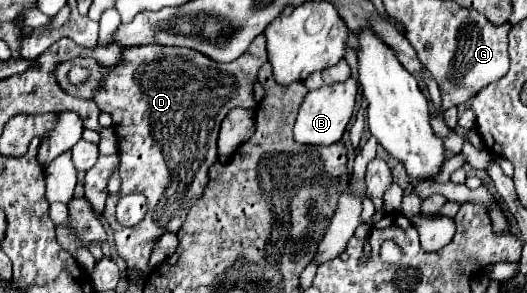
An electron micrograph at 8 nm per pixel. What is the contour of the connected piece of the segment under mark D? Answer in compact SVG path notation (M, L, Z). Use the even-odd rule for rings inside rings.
M258 35L248 51L232 63L216 63L186 47L140 45L124 49L120 63L112 69L106 69L92 57L56 65L54 77L68 95L94 99L100 111L112 115L122 175L118 195L144 193L148 199L146 219L136 227L124 227L114 219L118 195L106 199L104 219L112 227L118 255L126 261L126 267L136 267L148 275L148 257L156 237L168 231L180 231L188 209L200 199L200 193L204 193L208 171L218 159L216 141L222 119L234 107L256 107L254 81L264 63L266 37ZM74 65L82 65L90 71L90 79L80 87L74 87L66 77Z

